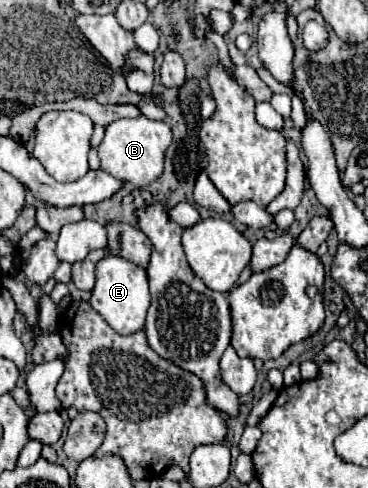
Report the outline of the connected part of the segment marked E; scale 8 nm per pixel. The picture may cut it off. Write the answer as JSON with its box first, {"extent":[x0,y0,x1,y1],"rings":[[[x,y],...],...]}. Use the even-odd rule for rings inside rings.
{"extent":[88,252,150,334],"rings":[[[106,252],[106,256],[96,264],[96,286],[88,304],[118,332],[118,334],[132,334],[144,328],[146,312],[150,306],[150,292],[148,292],[148,276],[146,270],[136,266],[134,262]]]}

